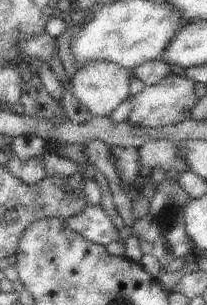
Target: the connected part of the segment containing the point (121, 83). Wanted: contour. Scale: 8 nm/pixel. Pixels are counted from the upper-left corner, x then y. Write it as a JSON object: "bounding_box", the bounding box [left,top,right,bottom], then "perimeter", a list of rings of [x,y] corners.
{"bounding_box":[68,61,131,117],"perimeter":[[[89,61],[76,68],[68,88],[93,117],[109,117],[130,96],[129,78],[131,72],[114,62]]]}

